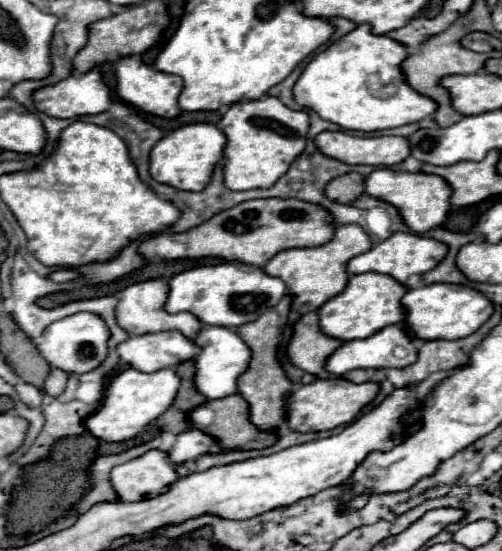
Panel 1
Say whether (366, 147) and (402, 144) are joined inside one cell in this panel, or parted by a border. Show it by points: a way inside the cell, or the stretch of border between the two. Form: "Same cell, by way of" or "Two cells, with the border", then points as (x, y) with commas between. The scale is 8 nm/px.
Same cell, by way of (371, 145)

